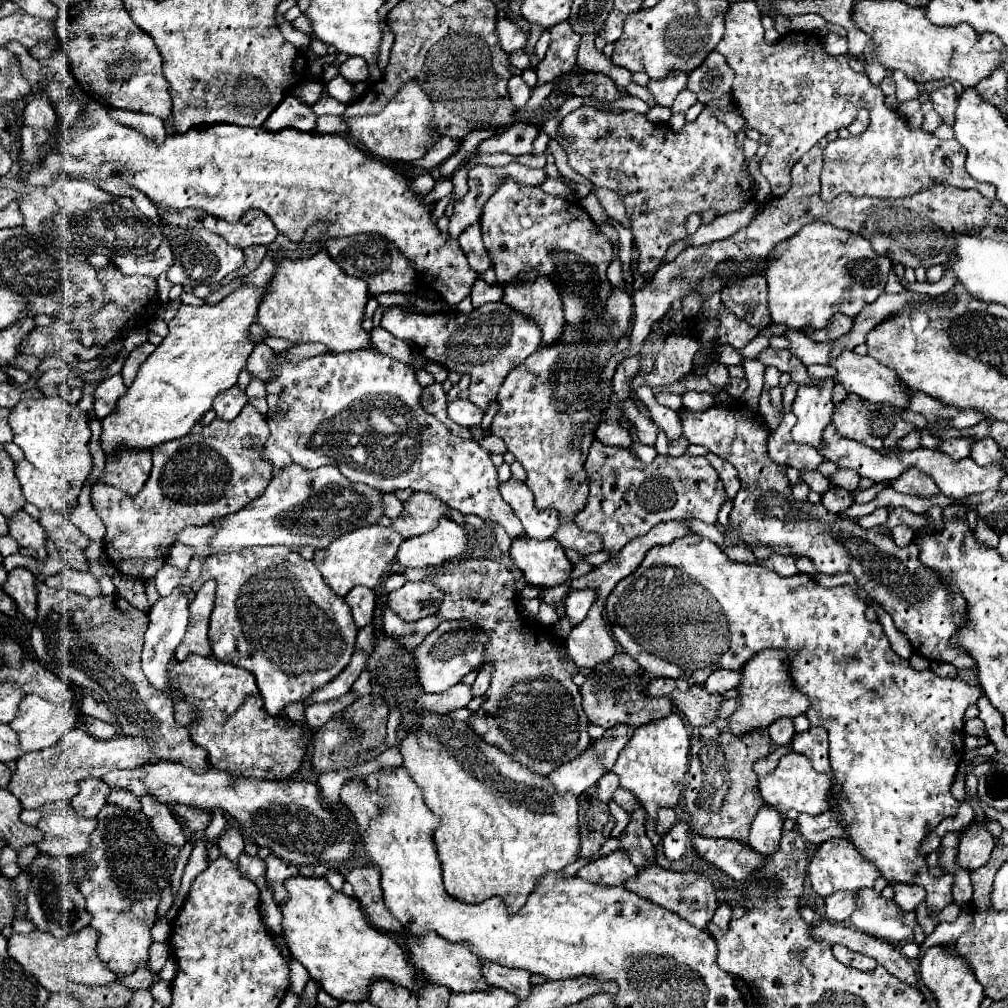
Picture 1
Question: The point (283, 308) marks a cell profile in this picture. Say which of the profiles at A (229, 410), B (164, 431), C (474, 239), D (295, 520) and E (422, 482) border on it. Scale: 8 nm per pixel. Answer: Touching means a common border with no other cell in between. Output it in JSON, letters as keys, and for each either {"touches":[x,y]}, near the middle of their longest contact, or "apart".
{"A":"apart","B":{"touches":[261,302]},"C":"apart","D":"apart","E":{"touches":[350,351]}}

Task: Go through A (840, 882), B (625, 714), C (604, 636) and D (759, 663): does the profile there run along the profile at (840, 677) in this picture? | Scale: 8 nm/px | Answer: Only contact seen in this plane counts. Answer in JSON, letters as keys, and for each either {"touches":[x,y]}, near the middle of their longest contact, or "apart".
{"A":{"touches":[865,856]},"B":{"touches":[637,663]},"C":{"touches":[609,627]},"D":{"touches":[786,668]}}

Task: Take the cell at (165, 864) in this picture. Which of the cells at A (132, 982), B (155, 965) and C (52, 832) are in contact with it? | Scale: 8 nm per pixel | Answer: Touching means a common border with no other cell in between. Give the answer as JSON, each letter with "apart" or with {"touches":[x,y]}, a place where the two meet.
{"A":{"touches":[134,971]},"B":{"touches":[148,954]},"C":{"touches":[90,841]}}

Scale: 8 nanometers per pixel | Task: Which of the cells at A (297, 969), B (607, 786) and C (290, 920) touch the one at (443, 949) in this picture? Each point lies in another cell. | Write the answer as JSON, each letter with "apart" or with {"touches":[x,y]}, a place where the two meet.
{"A":"apart","B":"apart","C":{"touches":[408,960]}}

